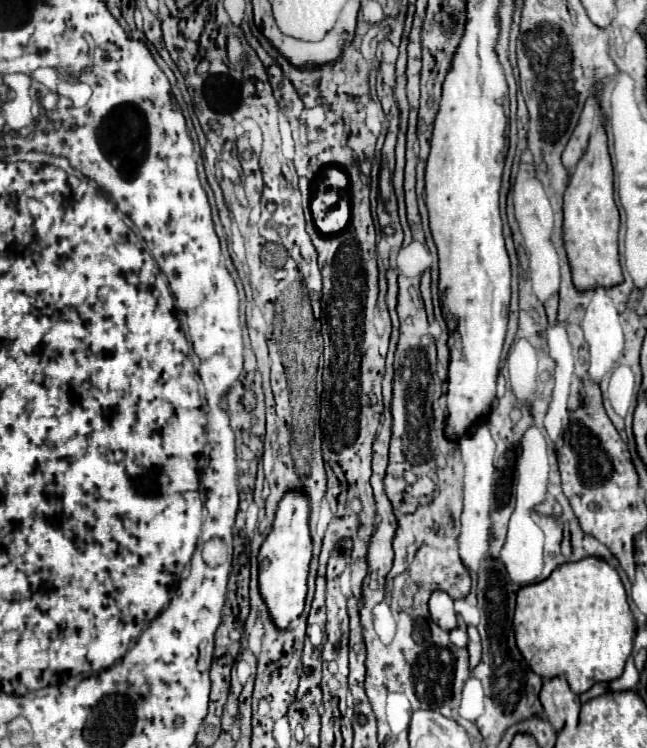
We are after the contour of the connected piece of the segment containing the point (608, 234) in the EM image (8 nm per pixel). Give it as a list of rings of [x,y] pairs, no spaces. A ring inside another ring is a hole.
[[[599,124],[597,132],[589,138],[589,146],[579,164],[571,170],[571,182],[565,190],[563,238],[577,290],[597,288],[599,284],[609,288],[623,282],[617,254],[617,234],[621,218],[613,194],[613,166],[609,158],[607,132],[605,126]]]

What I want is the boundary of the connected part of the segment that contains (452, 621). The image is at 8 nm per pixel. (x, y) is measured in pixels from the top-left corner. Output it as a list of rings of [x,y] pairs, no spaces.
[[[441,590],[433,592],[429,600],[429,610],[435,624],[445,632],[451,632],[457,628],[457,612],[453,608],[453,598],[447,592],[441,592]]]

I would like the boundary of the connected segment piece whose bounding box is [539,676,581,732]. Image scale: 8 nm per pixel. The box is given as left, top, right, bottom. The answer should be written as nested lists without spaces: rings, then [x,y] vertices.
[[[553,678],[553,680],[547,680],[541,688],[541,704],[543,704],[543,710],[549,718],[549,722],[553,724],[553,728],[559,732],[569,714],[575,712],[577,718],[579,718],[579,710],[581,710],[581,702],[579,702],[579,696],[569,688],[567,680],[565,678]]]

